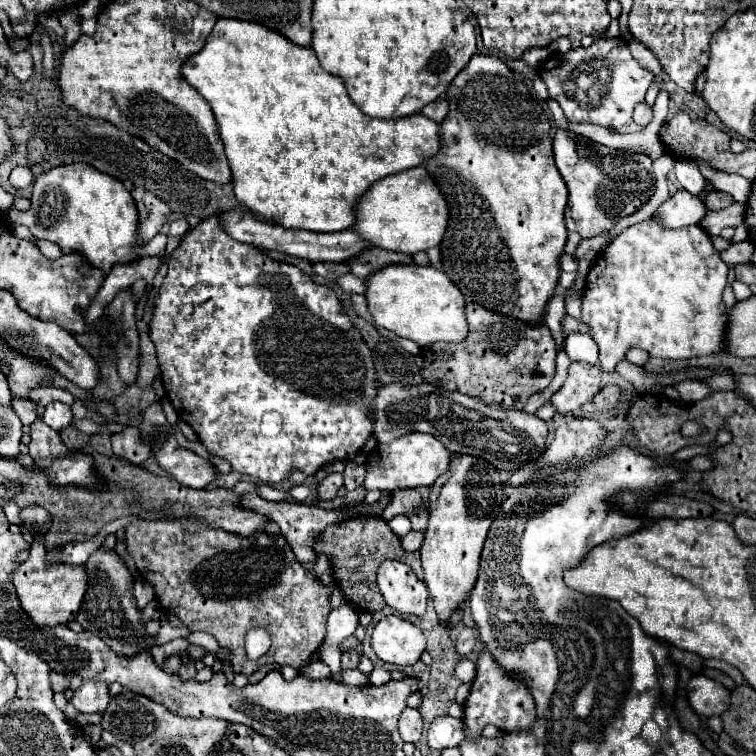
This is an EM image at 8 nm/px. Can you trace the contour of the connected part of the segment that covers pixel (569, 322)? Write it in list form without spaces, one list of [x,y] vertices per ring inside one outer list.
[[[568,314],[565,315],[565,319],[563,321],[563,334],[565,337],[572,332],[581,332],[584,334],[588,334],[589,328],[586,324],[577,322],[576,319],[569,316]]]

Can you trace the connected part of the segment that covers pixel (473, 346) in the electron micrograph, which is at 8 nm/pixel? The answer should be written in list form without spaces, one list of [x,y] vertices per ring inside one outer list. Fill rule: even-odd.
[[[467,303],[469,337],[461,343],[435,343],[423,349],[423,379],[459,391],[481,401],[497,401],[511,409],[523,409],[533,393],[545,389],[555,375],[555,341],[545,325],[525,325],[511,317],[501,317],[481,305]]]

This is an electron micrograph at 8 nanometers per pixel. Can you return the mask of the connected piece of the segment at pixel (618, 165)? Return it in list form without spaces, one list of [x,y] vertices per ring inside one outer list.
[[[557,129],[553,139],[555,163],[569,187],[569,201],[565,209],[565,225],[577,231],[583,239],[593,239],[609,231],[621,217],[639,211],[655,193],[655,175],[651,159],[643,153],[627,149],[611,149],[595,143],[583,135]]]

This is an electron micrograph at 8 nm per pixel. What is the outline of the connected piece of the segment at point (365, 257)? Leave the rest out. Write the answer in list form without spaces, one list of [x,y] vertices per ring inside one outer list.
[[[373,247],[371,251],[367,251],[367,253],[359,255],[359,257],[353,257],[347,263],[349,263],[353,275],[357,275],[361,279],[367,279],[369,275],[373,275],[375,271],[379,271],[379,269],[383,269],[387,265],[413,263],[413,257],[403,255],[403,253],[395,253],[395,251],[385,251],[385,249]]]

